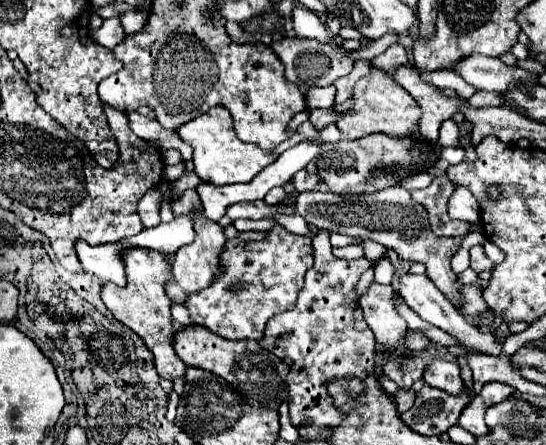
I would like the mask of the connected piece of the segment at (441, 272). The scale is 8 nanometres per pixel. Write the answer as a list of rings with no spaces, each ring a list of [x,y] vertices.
[[[387,187],[373,193],[361,195],[337,195],[331,191],[303,191],[295,197],[293,209],[301,215],[307,225],[325,229],[329,233],[341,233],[349,237],[363,237],[381,243],[385,249],[393,249],[401,259],[419,261],[427,267],[427,277],[439,291],[447,295],[451,303],[459,301],[459,289],[455,273],[451,271],[451,257],[461,247],[463,237],[437,237],[429,229],[427,211],[415,203],[407,189]]]

